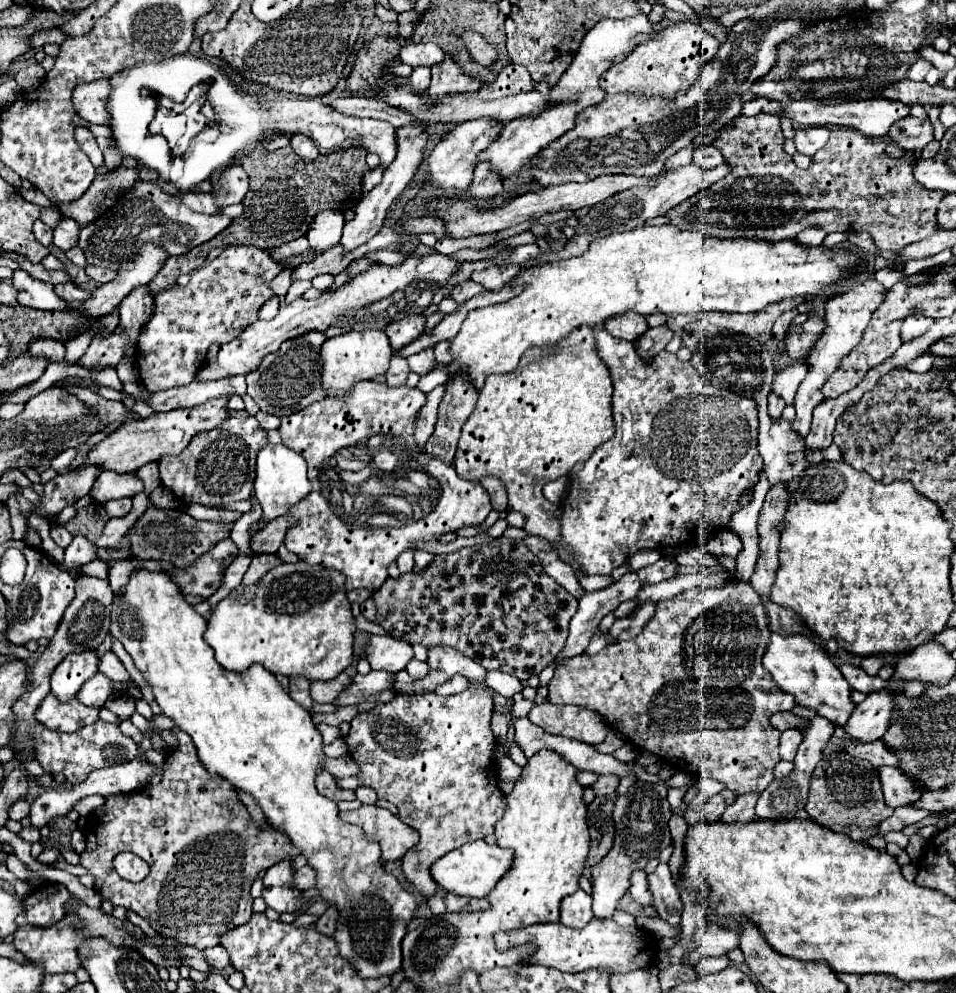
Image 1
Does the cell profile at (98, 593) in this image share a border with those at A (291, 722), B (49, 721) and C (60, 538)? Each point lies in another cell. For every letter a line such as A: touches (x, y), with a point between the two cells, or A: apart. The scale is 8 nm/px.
A: touches (110, 613)
B: touches (38, 706)
C: apart

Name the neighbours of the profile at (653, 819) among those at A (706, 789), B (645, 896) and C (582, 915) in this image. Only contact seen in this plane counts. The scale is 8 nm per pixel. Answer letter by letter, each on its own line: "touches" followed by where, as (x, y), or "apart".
A: apart
B: touches (631, 876)
C: touches (591, 905)

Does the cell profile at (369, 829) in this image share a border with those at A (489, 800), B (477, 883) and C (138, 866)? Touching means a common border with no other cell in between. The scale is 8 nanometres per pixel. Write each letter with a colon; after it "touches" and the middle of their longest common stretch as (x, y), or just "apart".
A: touches (413, 829)
B: apart
C: apart

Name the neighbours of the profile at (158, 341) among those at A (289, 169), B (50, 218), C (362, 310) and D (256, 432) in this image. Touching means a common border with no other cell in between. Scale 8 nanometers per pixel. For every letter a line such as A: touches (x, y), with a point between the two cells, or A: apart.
A: touches (246, 245)
B: apart
C: touches (272, 279)
D: apart

